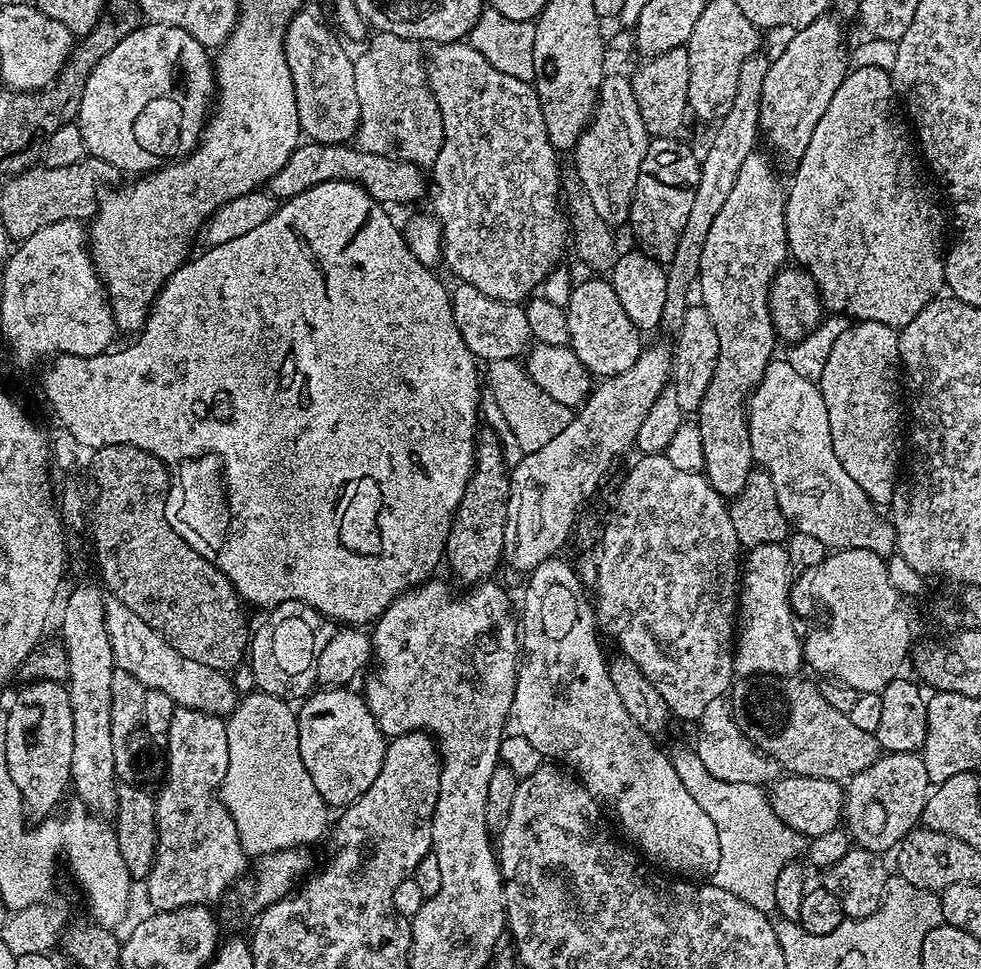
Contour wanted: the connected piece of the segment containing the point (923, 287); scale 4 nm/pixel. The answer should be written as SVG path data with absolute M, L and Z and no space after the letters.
M862 66L861 68L853 67L849 71L842 86L838 86L834 98L830 98L830 106L826 106L826 114L822 114L818 126L814 126L814 134L810 134L810 146L806 146L806 154L802 154L800 163L795 165L793 172L796 173L792 176L792 185L789 183L786 188L784 217L786 218L788 251L791 259L812 276L816 284L816 291L820 293L823 307L827 311L829 308L832 312L845 312L846 315L853 316L851 318L853 321L885 323L886 326L899 330L912 321L914 314L918 314L918 310L925 308L931 300L937 299L938 293L945 287L946 236L944 240L944 228L946 232L946 216L940 213L940 208L936 205L936 200L932 197L927 182L924 181L925 173L918 163L918 156L914 151L913 141L910 139L909 125L900 124L901 109L892 108L892 103L895 105L897 100L896 87L892 84L892 77L888 70L876 69L874 66Z

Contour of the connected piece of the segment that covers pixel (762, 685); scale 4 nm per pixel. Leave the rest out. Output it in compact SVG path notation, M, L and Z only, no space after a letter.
M803 675L754 676L740 678L731 685L730 699L736 717L736 725L746 734L746 738L758 751L775 760L785 773L793 776L826 778L847 782L854 774L866 770L882 755L882 749L875 735L850 722L847 712L834 710L826 698L822 698L820 684L803 680Z

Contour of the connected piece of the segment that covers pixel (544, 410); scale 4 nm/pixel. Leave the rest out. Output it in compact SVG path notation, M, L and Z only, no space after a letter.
M494 359L487 363L484 382L521 453L533 453L560 434L572 421L573 409L554 401L530 378L517 360Z

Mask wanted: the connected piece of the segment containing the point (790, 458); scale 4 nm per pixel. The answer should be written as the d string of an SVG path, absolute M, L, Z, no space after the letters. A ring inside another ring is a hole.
M774 358L768 363L768 369L765 370L764 376L756 383L756 388L748 397L748 433L750 434L750 450L752 451L753 461L763 471L770 474L770 482L774 482L774 494L778 494L778 506L782 506L782 514L788 519L789 525L795 531L802 534L810 534L813 538L818 538L818 542L824 544L825 549L839 550L841 548L857 548L858 550L870 550L874 554L885 558L893 555L896 547L896 532L892 528L891 523L887 519L884 520L879 516L877 505L872 503L872 499L864 493L862 486L858 486L858 482L854 482L854 478L850 478L850 474L846 474L846 469L842 467L842 462L838 462L838 454L834 454L834 446L830 442L830 417L826 415L826 402L820 393L819 383L815 380L807 380L802 378L784 358Z

